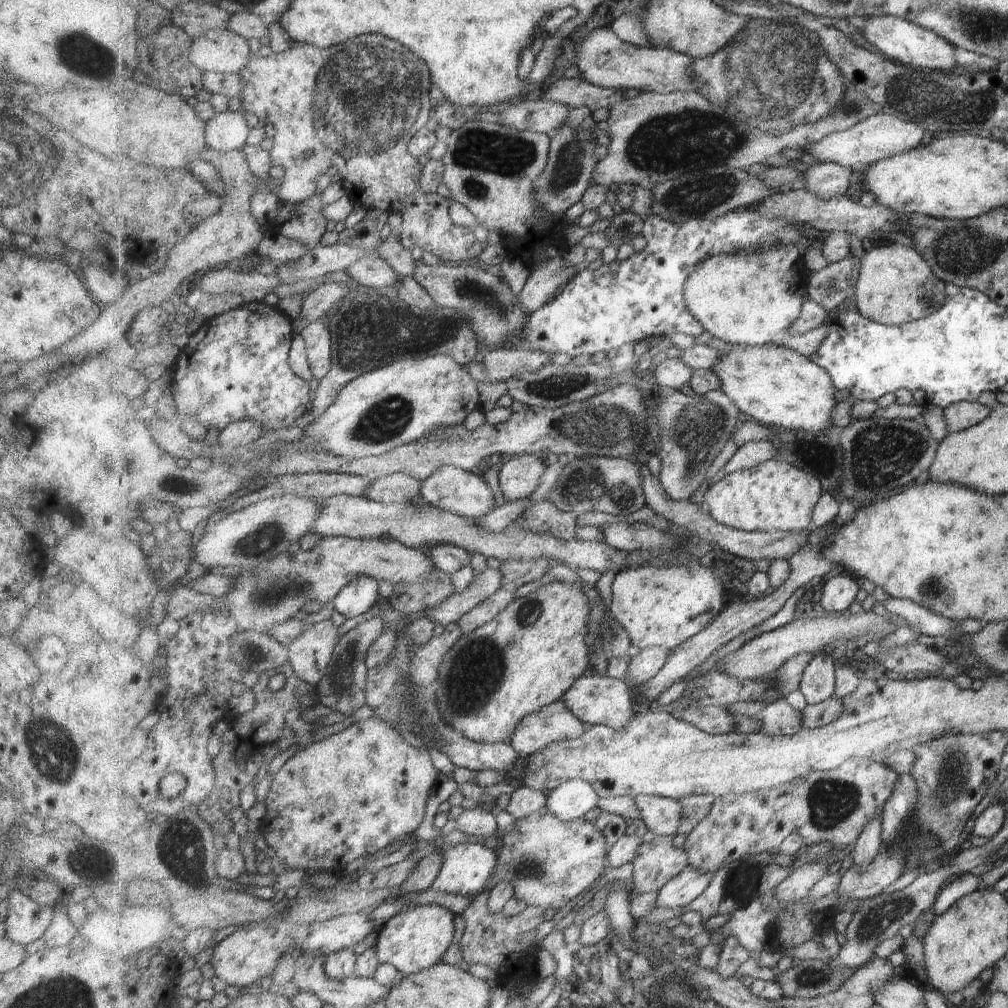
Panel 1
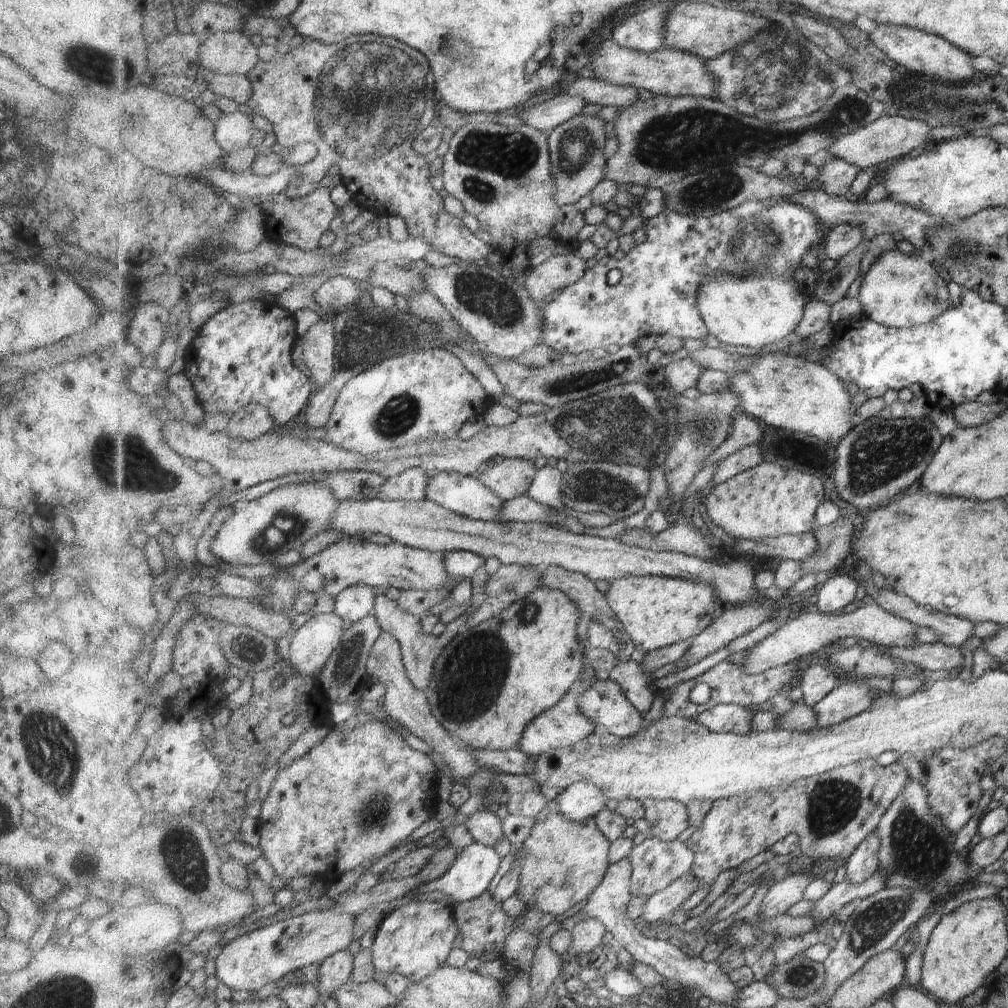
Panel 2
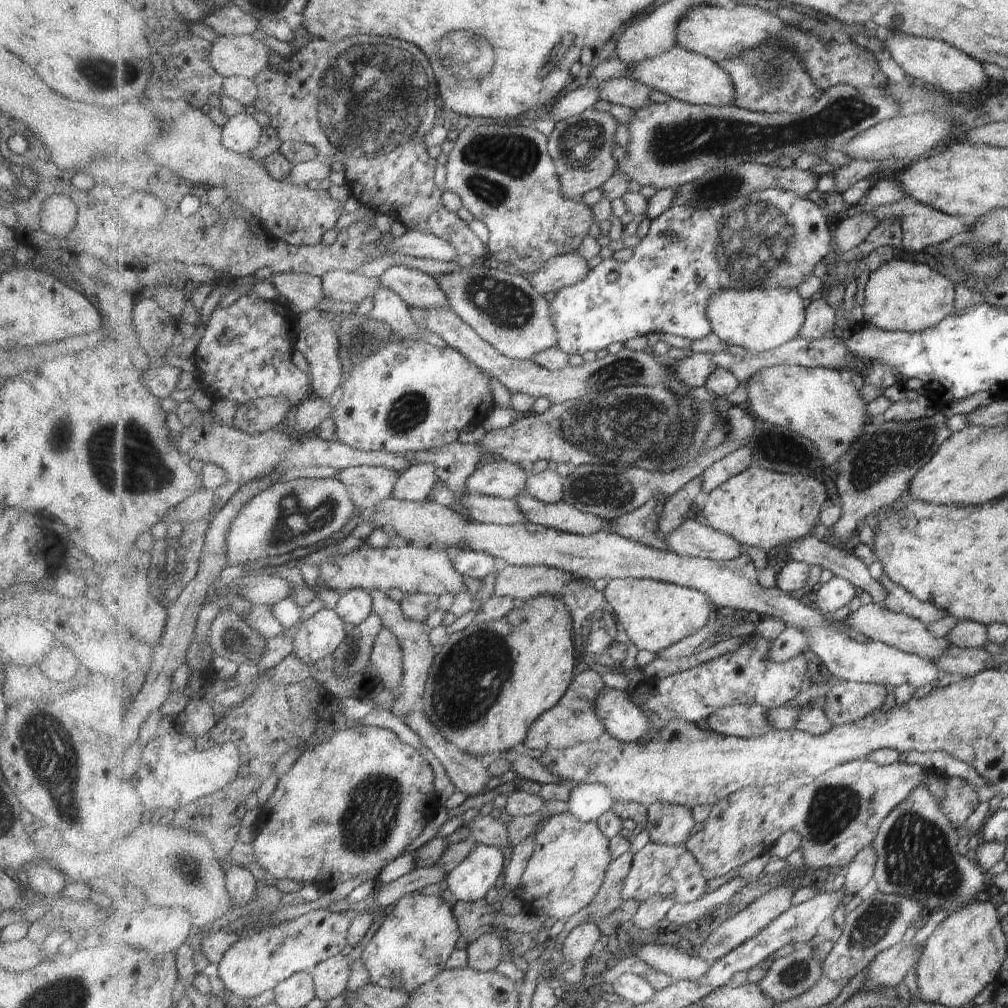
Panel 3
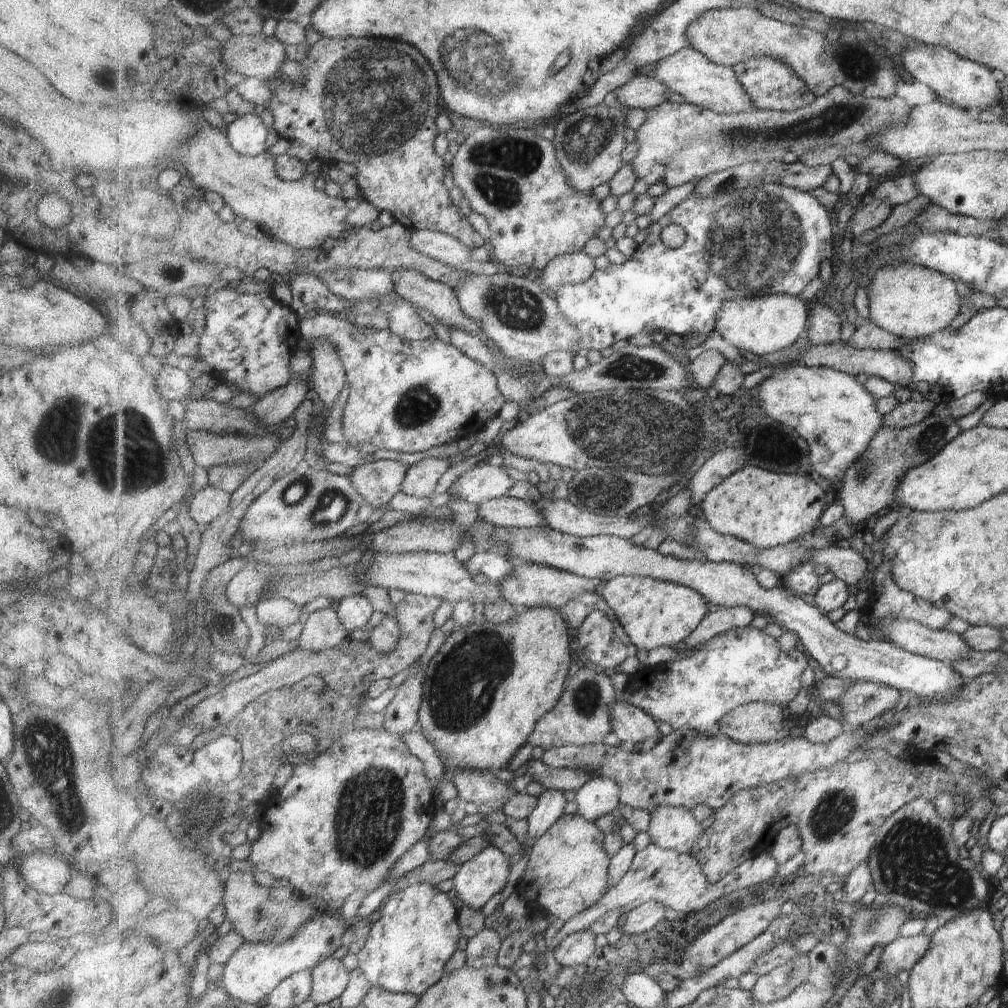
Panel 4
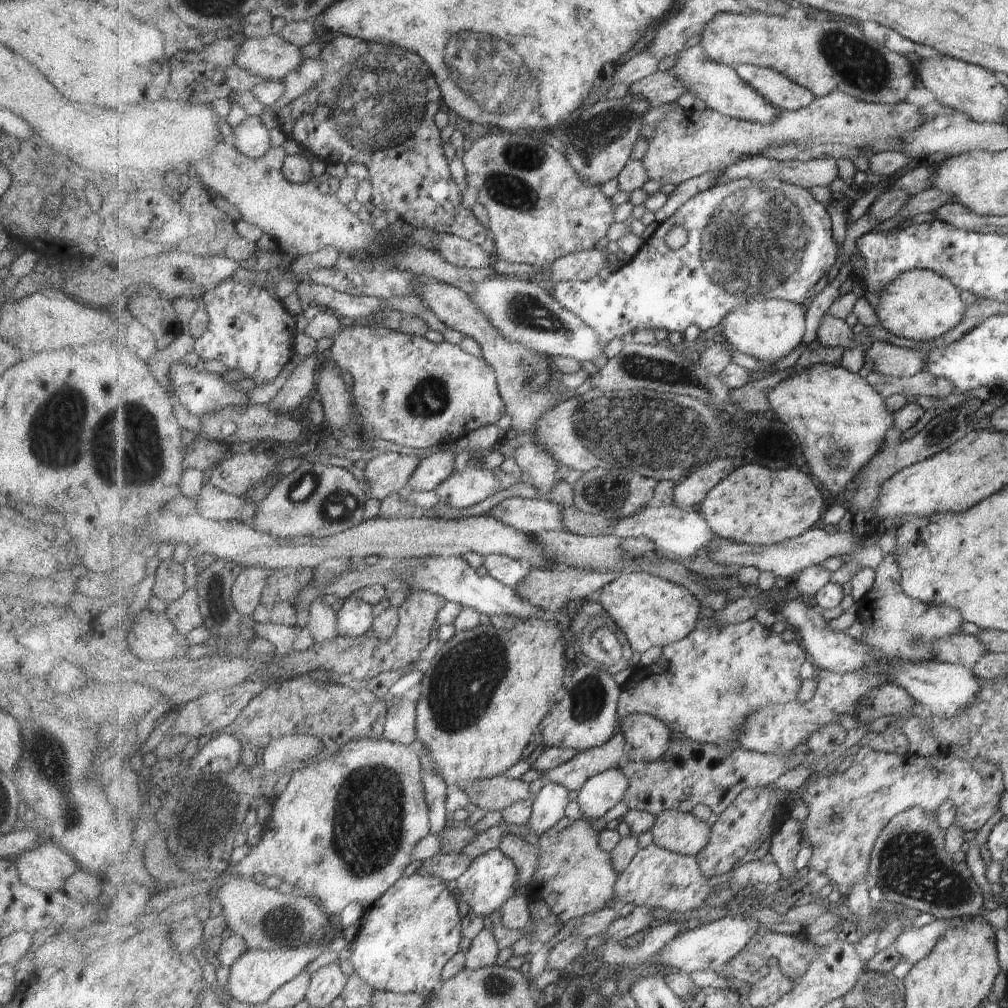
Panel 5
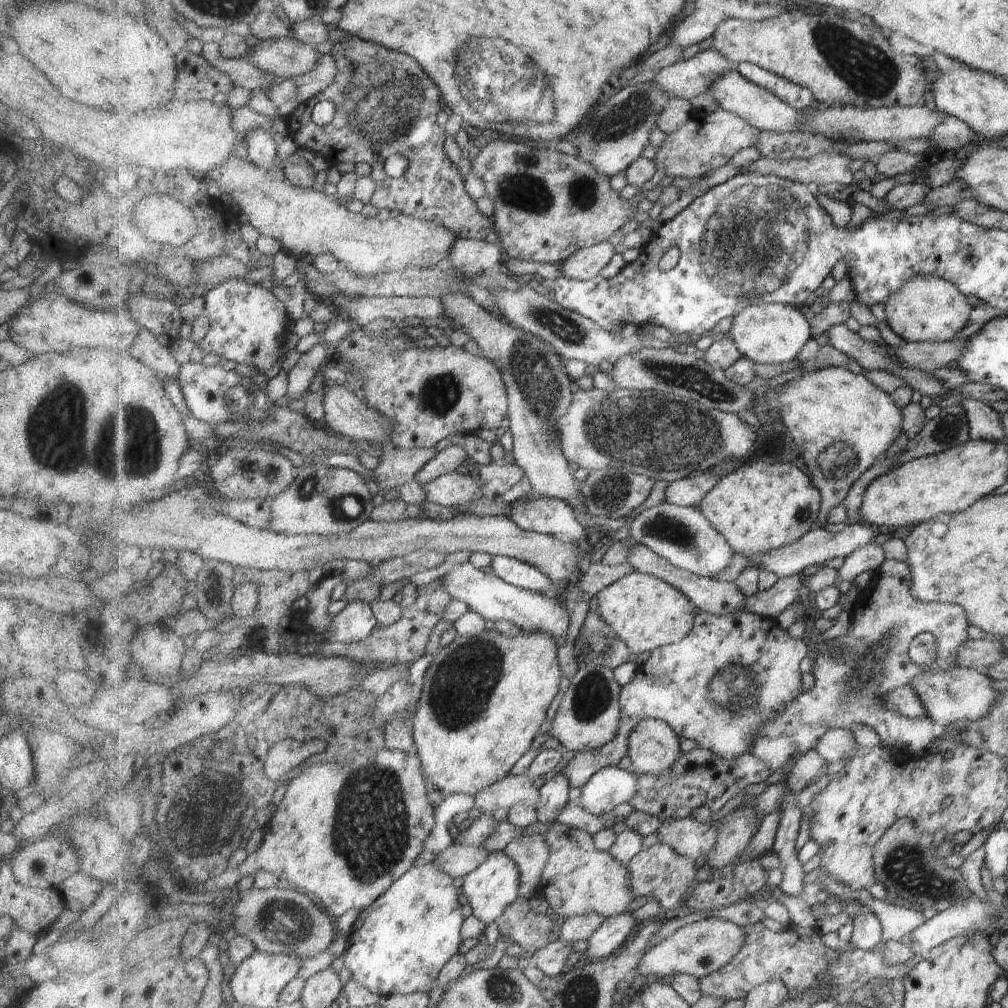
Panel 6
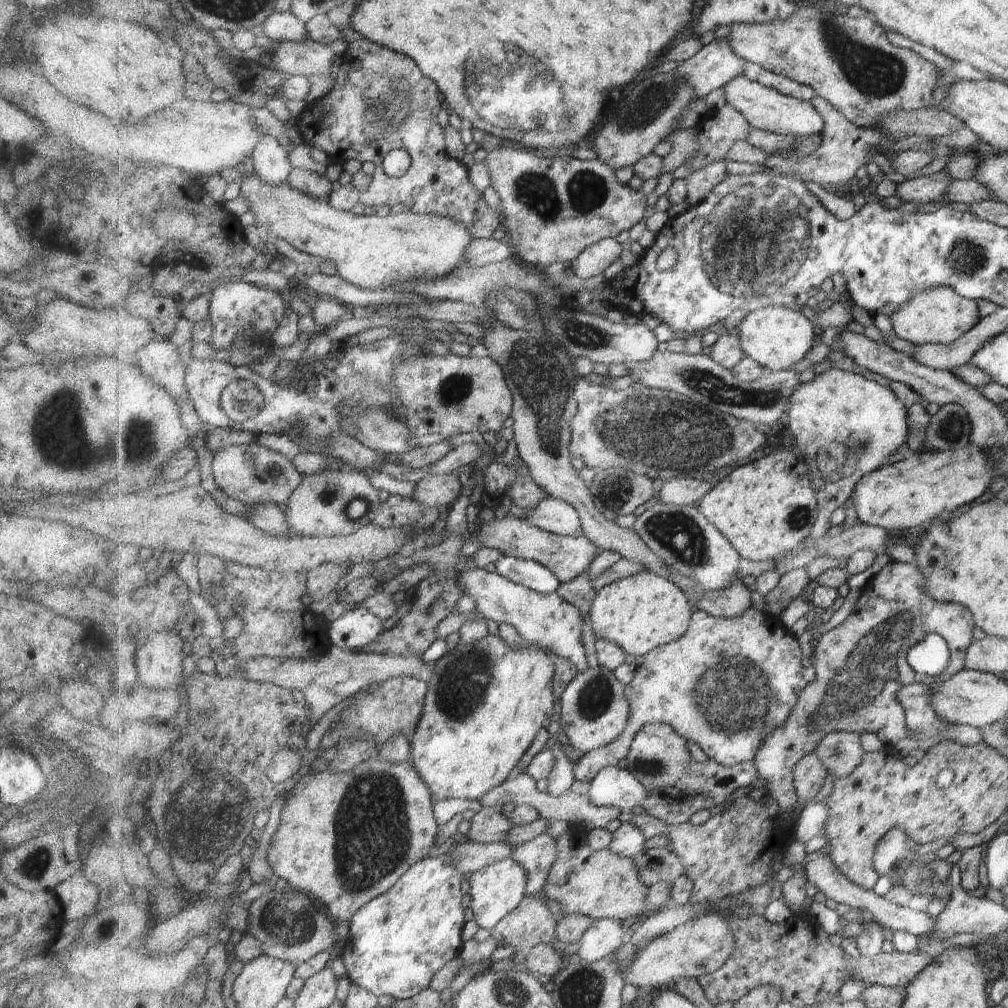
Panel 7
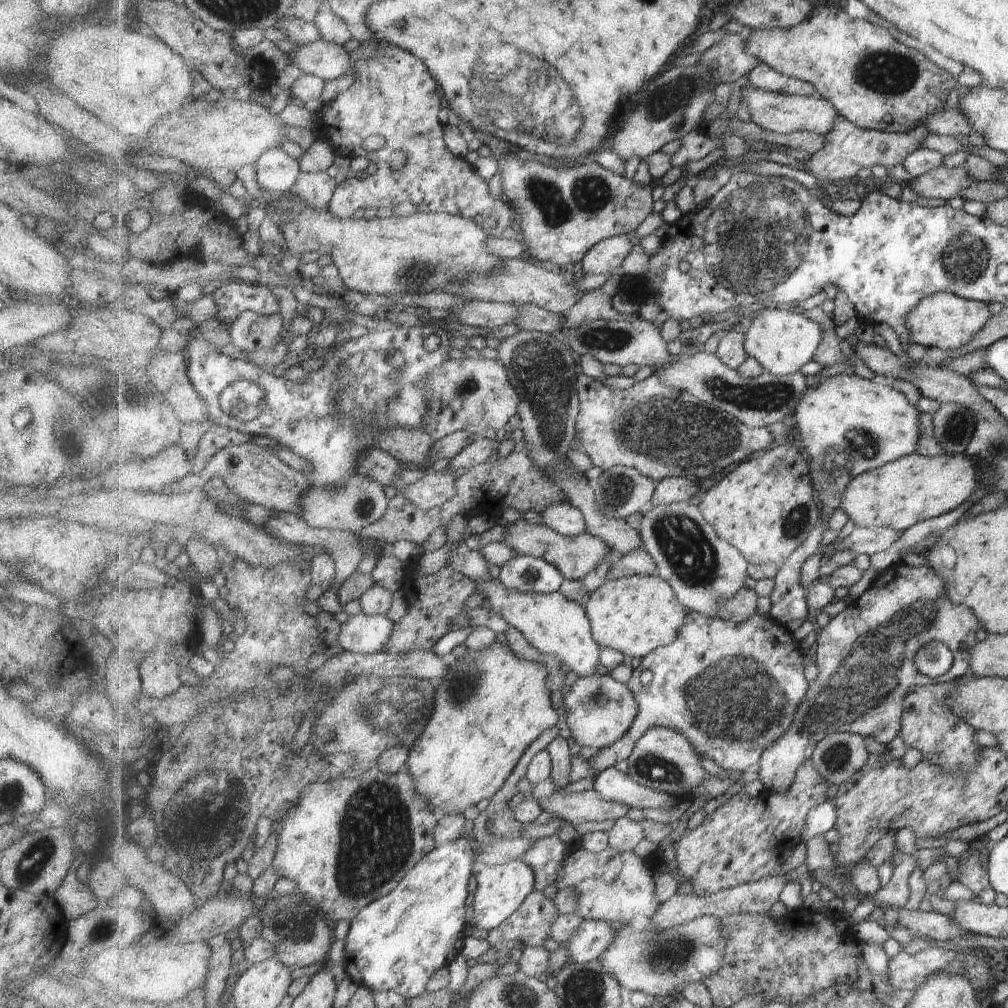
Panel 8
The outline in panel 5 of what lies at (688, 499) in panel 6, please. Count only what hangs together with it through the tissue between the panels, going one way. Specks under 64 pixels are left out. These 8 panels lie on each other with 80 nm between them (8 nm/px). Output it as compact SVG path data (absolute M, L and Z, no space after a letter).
M717 458L707 466L702 466L683 479L673 489L673 503L683 509L701 504L707 493L727 478L734 470L735 464L731 458Z

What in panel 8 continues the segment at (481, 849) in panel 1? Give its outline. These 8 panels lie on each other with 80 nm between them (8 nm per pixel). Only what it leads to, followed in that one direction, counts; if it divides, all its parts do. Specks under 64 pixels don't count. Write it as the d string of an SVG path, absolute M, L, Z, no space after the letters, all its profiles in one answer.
M521 859L501 865L484 866L477 871L476 881L478 889L474 894L474 917L470 923L477 929L490 932L523 906L527 896L535 891L537 874Z

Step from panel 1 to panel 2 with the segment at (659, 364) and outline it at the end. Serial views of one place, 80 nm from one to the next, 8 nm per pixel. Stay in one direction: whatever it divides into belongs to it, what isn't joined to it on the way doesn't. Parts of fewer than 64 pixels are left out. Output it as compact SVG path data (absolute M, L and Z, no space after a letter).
M689 356L681 360L674 358L674 361L664 368L665 384L673 388L677 394L683 394L688 388L696 388L703 370L705 368Z

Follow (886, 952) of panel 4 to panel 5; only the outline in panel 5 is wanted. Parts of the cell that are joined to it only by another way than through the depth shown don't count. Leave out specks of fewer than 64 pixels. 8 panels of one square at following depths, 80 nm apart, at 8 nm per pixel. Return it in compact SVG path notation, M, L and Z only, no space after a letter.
M935 919L919 929L910 929L899 935L894 946L900 953L901 960L913 964L925 958L933 948L937 937L947 927L954 927L955 922L953 919Z

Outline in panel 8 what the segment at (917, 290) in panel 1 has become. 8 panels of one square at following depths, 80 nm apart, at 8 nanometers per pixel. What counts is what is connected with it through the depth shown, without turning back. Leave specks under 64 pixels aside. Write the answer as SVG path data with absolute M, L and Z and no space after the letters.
M936 292L920 301L905 315L905 328L909 330L911 343L939 350L957 350L969 342L969 338L981 330L990 317L987 304L970 301L950 292Z

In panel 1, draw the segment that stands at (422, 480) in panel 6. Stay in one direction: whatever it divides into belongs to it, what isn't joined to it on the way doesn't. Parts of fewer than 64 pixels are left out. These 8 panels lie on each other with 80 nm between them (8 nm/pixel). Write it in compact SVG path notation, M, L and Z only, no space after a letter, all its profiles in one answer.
M396 473L371 482L363 496L384 504L412 502L421 496L421 488L423 481L413 478L411 474Z

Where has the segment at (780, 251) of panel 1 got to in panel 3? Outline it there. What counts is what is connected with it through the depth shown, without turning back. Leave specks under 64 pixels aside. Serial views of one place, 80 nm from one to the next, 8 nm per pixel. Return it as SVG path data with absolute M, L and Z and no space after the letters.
M789 287L723 289L708 302L707 314L712 332L727 345L735 344L750 353L764 353L779 348L800 336L807 317L808 301Z

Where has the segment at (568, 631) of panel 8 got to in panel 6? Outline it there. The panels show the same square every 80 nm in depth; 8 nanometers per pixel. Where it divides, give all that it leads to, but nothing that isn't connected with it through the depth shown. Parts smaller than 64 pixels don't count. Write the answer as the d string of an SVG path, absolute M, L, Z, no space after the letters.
M467 561L466 563L456 564L443 577L439 578L443 590L453 599L465 601L471 611L477 612L484 619L496 621L511 621L520 626L523 631L543 631L548 632L556 638L556 642L564 639L569 630L569 612L566 606L561 608L561 599L555 599L547 594L528 591L527 589L516 587L501 580L495 573L481 572Z

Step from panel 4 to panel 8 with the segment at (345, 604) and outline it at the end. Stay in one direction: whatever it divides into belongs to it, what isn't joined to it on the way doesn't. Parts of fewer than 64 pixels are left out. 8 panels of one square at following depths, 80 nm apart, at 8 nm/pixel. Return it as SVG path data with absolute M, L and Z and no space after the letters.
M361 611L343 625L339 641L345 651L377 654L383 652L395 627L396 624L385 615L367 615Z

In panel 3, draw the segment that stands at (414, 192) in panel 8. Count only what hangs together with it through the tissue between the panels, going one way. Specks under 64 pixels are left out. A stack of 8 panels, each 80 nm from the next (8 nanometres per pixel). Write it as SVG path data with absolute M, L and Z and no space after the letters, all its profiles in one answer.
M385 36L347 37L342 41L334 43L330 43L325 39L313 38L286 60L286 69L276 70L275 68L267 67L262 73L256 74L253 78L260 92L254 104L254 109L267 114L270 118L271 126L278 132L277 138L280 142L291 140L291 142L312 144L318 152L318 160L328 166L330 164L329 150L331 150L333 162L340 162L345 168L346 184L352 190L353 196L361 204L369 207L376 213L389 214L394 220L399 219L409 231L421 231L422 233L433 234L447 242L451 242L460 255L468 254L469 256L475 256L477 262L487 262L490 260L488 245L477 238L475 232L469 228L469 223L464 222L459 218L457 213L449 212L443 206L443 191L445 189L437 188L437 184L435 184L437 160L431 158L429 152L427 152L427 148L423 146L423 135L425 135L425 138L429 138L429 134L433 134L433 126L437 126L437 118L442 118L443 100L439 84L437 84L437 74L433 74L433 64L429 62L429 58L417 46L413 46L409 42L395 40L395 38L385 38Z

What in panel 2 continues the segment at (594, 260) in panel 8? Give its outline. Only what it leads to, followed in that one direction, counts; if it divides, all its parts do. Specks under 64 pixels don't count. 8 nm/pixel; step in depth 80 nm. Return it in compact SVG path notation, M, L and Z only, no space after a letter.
M575 255L552 256L541 266L537 266L526 278L525 286L535 298L535 302L544 304L551 292L568 288L584 278L588 268L586 261Z

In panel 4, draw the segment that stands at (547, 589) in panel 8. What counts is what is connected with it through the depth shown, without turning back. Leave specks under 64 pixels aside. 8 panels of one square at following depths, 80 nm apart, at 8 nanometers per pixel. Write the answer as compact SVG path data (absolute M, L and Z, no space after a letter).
M495 547L486 551L475 550L472 557L463 564L473 576L483 574L493 583L499 583L516 569L511 559L503 556L503 553Z

